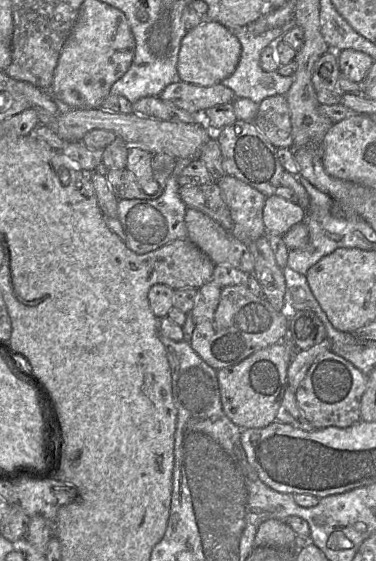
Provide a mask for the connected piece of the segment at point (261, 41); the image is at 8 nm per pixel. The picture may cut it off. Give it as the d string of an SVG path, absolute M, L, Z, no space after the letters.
M248 24L231 29L231 31L241 43L241 55L234 73L222 80L220 84L232 89L236 99L248 98L258 104L274 95L286 95L295 80L295 74L282 76L277 71L264 71L260 66L260 54L265 47L276 43L288 31L287 28L273 28L259 34L253 34L250 24Z

